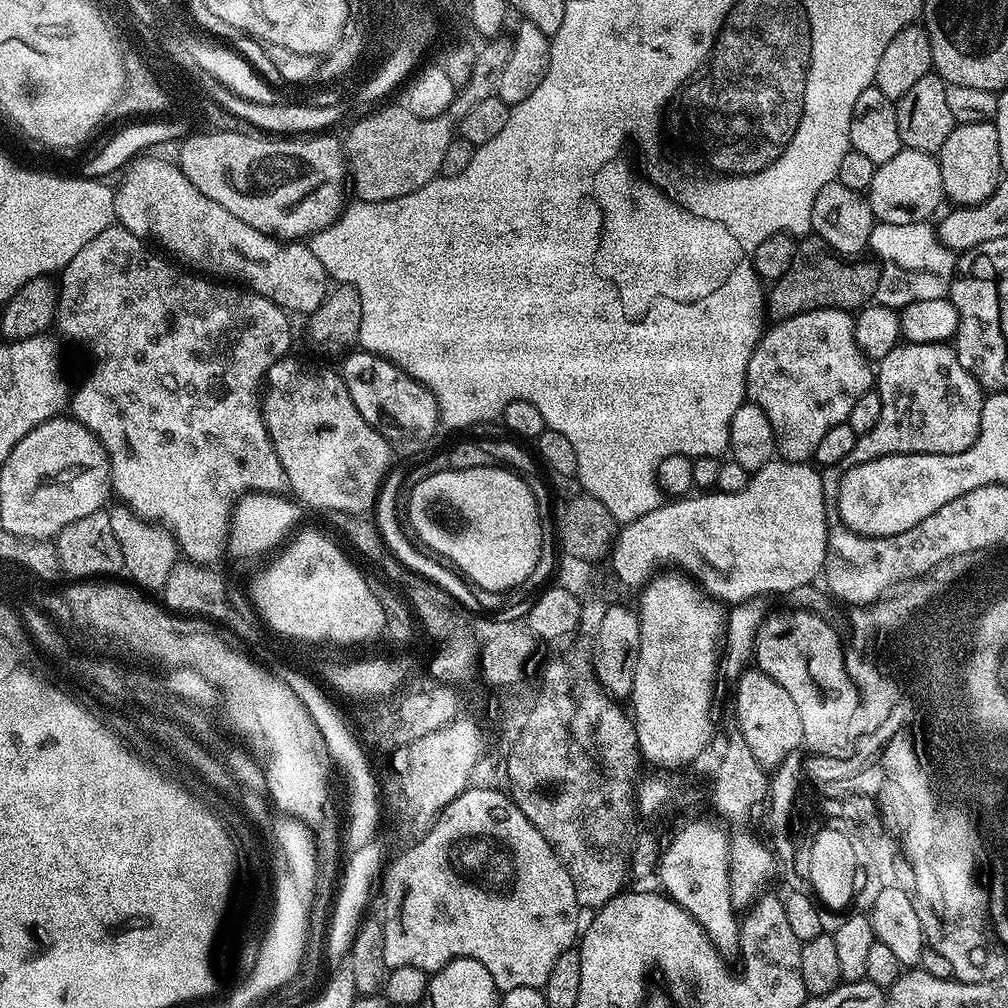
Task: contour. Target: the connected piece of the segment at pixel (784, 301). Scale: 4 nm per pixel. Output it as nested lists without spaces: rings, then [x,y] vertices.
[[[809,234],[803,237],[796,245],[794,262],[790,262],[790,270],[786,270],[786,274],[782,274],[782,278],[778,278],[767,289],[767,319],[779,322],[819,308],[863,308],[873,299],[878,289],[881,271],[881,265],[875,259],[864,259],[841,256],[821,236]]]

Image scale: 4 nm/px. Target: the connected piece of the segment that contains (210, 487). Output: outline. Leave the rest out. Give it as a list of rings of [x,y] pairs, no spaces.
[[[113,226],[102,230],[102,234],[98,234],[98,238],[90,238],[90,242],[86,242],[86,246],[82,246],[82,250],[78,250],[78,254],[74,254],[74,258],[70,258],[70,262],[64,267],[64,271],[59,273],[58,276],[58,291],[56,293],[56,318],[54,321],[55,331],[60,331],[62,335],[68,340],[73,340],[76,344],[81,344],[86,351],[92,355],[92,369],[88,372],[88,377],[81,382],[80,385],[75,385],[74,391],[70,396],[70,416],[71,419],[77,420],[82,426],[89,428],[102,442],[102,446],[106,450],[108,455],[108,474],[110,477],[110,488],[116,496],[121,505],[124,505],[133,513],[134,516],[139,517],[143,521],[155,522],[157,525],[163,526],[176,542],[177,549],[181,553],[184,552],[189,561],[193,564],[201,564],[203,566],[215,565],[215,560],[220,555],[224,556],[226,552],[226,545],[228,543],[229,528],[232,525],[233,509],[238,503],[249,493],[271,493],[280,494],[289,487],[287,474],[284,473],[282,462],[279,461],[278,454],[275,453],[274,446],[272,445],[272,438],[268,433],[268,426],[264,421],[264,409],[262,407],[262,389],[265,387],[268,372],[272,367],[276,365],[277,360],[285,359],[289,355],[288,347],[292,344],[292,324],[290,321],[289,313],[284,309],[279,308],[274,302],[270,302],[270,298],[266,298],[262,294],[253,292],[251,288],[245,288],[243,286],[237,286],[232,282],[221,282],[216,278],[209,278],[204,274],[197,274],[192,270],[185,270],[179,263],[173,262],[171,259],[165,258],[159,251],[151,252],[148,248],[149,245],[145,243],[139,236],[135,236],[130,230],[119,226]]]

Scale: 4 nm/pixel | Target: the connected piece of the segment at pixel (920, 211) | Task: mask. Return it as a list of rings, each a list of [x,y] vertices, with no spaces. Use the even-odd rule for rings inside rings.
[[[901,147],[900,152],[890,158],[890,162],[877,167],[874,182],[869,186],[866,195],[877,221],[895,225],[927,221],[932,218],[930,216],[937,215],[936,207],[940,200],[945,199],[940,161],[931,152]]]

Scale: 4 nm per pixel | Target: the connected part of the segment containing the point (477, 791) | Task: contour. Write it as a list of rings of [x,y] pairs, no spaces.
[[[471,786],[464,789],[463,792],[460,792],[452,802],[450,802],[443,810],[441,810],[440,815],[436,817],[436,820],[430,825],[430,827],[421,835],[420,841],[417,844],[412,844],[409,846],[405,852],[400,852],[396,857],[393,858],[389,864],[386,864],[386,867],[382,872],[382,880],[384,876],[384,912],[382,911],[382,919],[384,921],[384,949],[386,950],[386,966],[391,970],[397,968],[398,966],[418,966],[422,971],[426,973],[439,972],[440,969],[445,968],[451,960],[477,960],[482,962],[482,966],[486,966],[486,970],[490,970],[490,978],[494,978],[497,989],[501,993],[509,992],[510,990],[518,990],[519,988],[539,988],[543,989],[546,978],[550,978],[550,970],[554,966],[554,962],[558,962],[558,957],[563,954],[567,948],[573,947],[578,940],[578,929],[581,927],[580,924],[580,915],[582,915],[582,909],[578,901],[575,898],[574,882],[571,881],[571,876],[567,872],[566,865],[560,860],[560,857],[557,856],[555,848],[553,845],[546,840],[535,829],[534,825],[531,824],[530,819],[526,818],[522,810],[518,808],[515,802],[512,800],[512,797],[507,791],[502,790],[499,792],[496,788],[490,788],[494,786],[482,786],[486,788],[478,788],[478,786]]]

